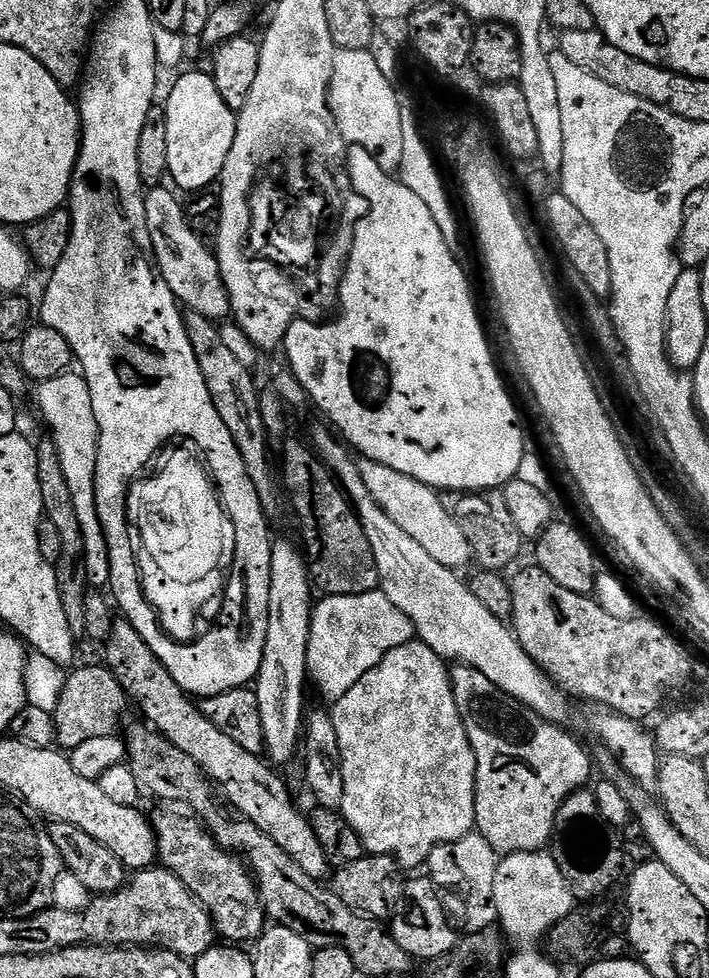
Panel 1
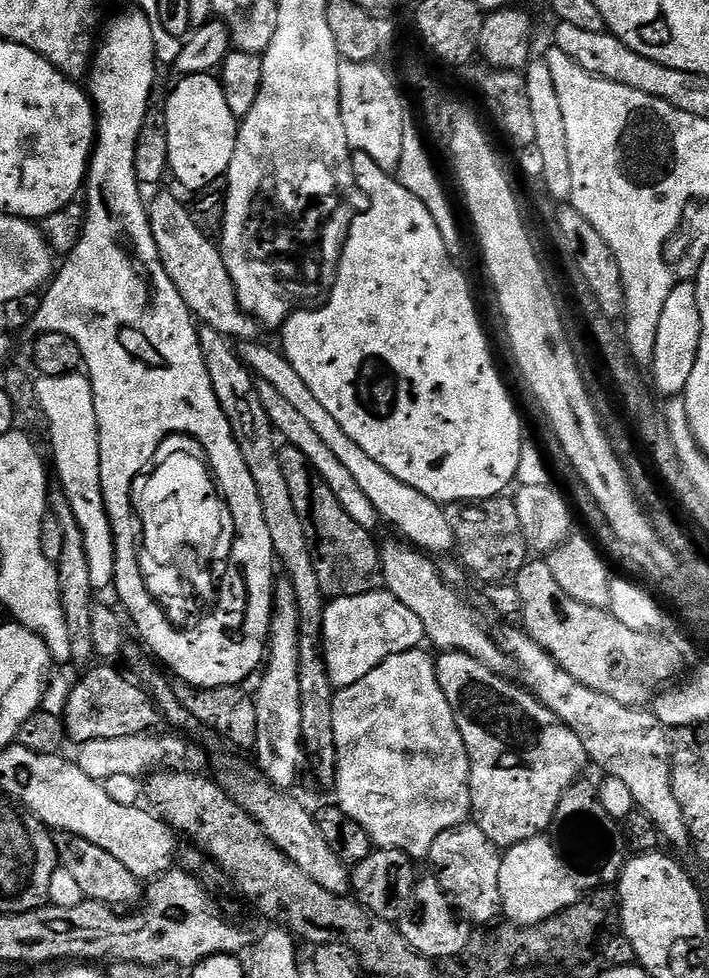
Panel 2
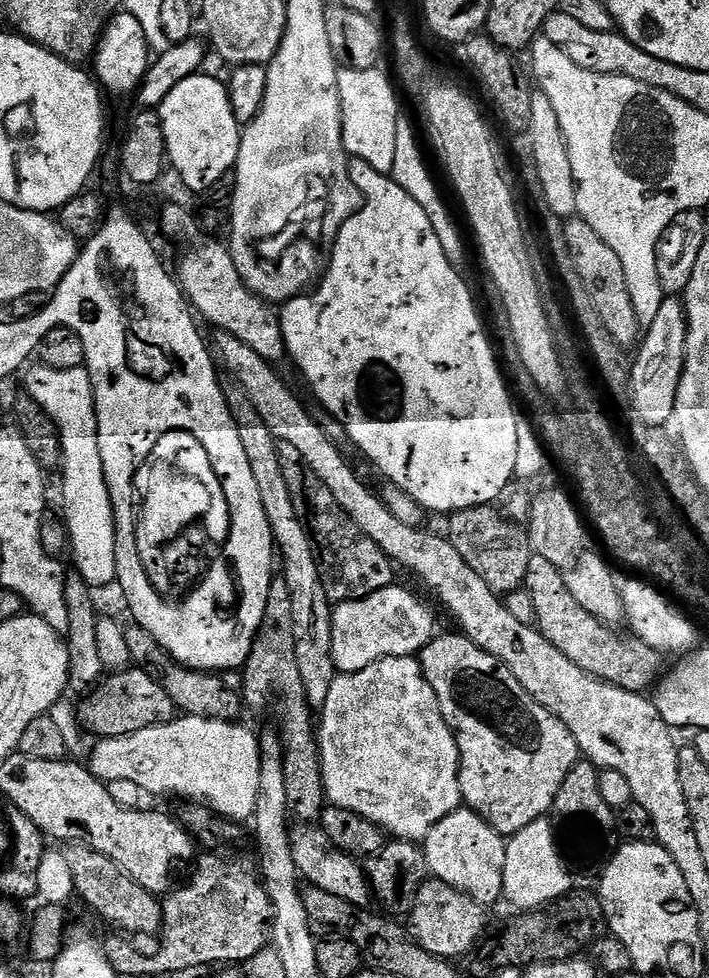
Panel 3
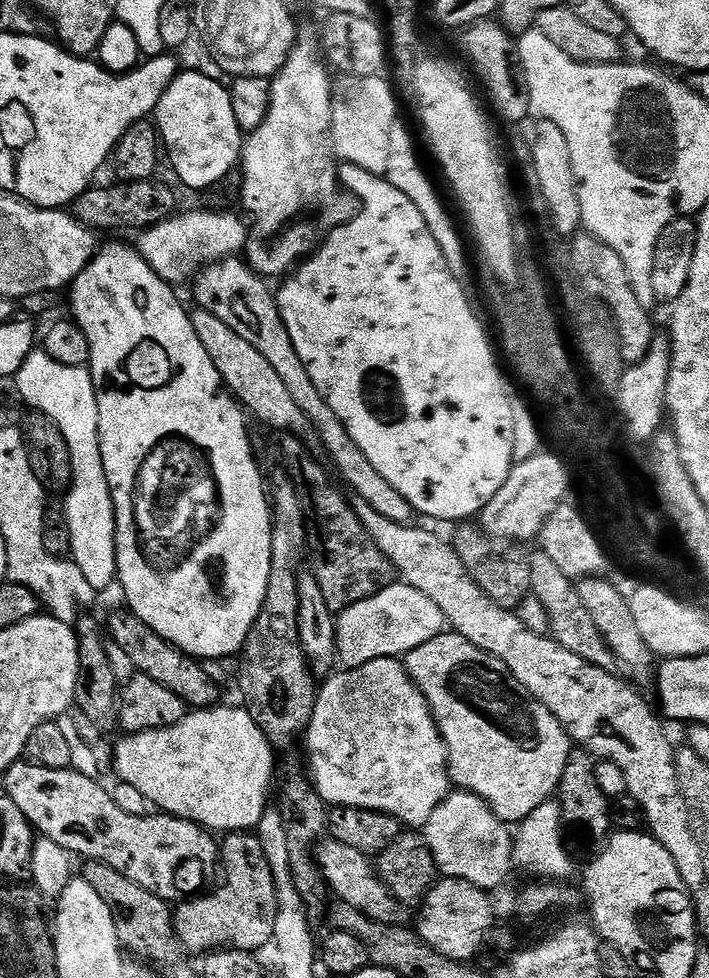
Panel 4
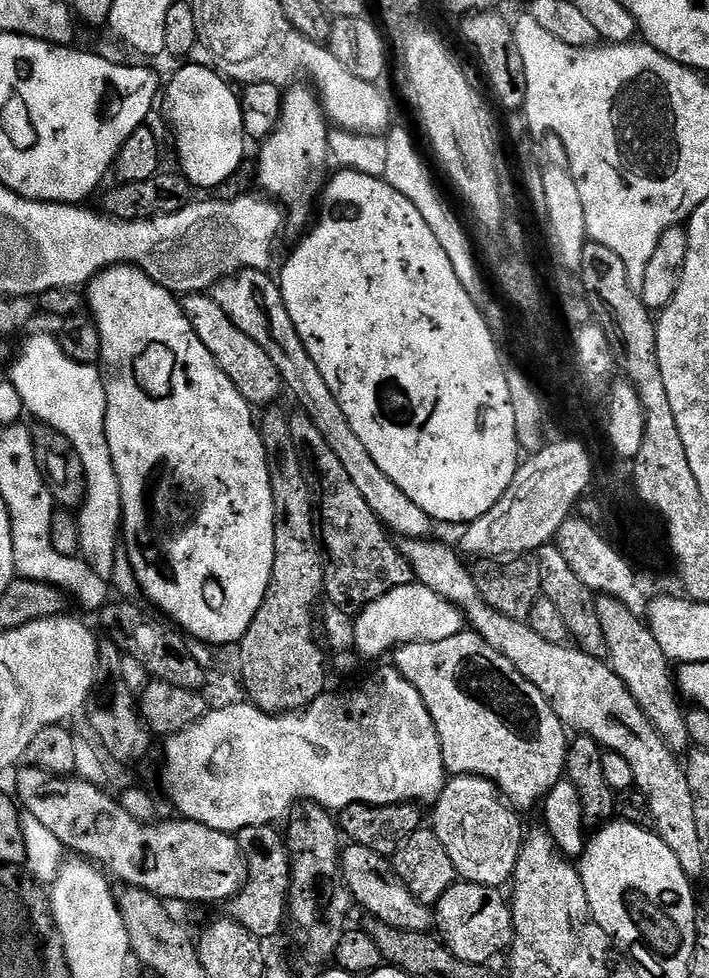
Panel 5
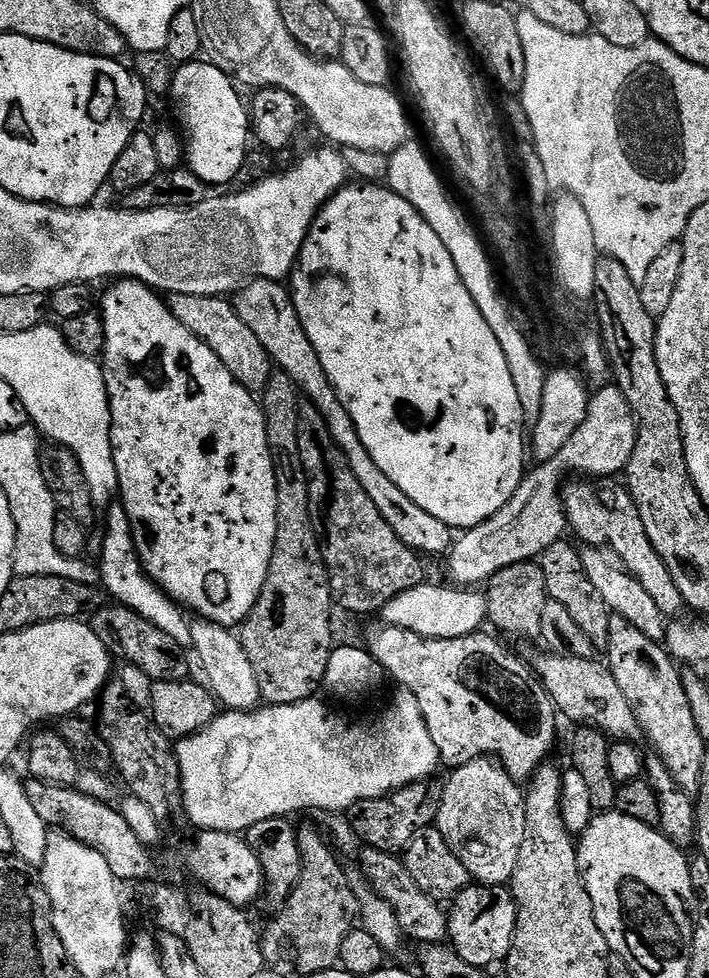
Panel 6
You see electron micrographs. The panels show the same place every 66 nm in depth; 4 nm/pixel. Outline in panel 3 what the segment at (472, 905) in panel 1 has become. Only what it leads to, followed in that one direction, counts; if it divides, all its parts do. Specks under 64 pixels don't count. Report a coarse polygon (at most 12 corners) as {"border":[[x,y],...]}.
{"border":[[461,806],[422,841],[429,873],[491,906],[505,837]]}

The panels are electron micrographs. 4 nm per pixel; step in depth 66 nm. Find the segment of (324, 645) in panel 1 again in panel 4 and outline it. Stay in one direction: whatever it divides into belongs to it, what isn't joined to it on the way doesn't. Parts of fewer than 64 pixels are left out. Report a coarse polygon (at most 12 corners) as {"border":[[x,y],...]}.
{"border":[[397,582],[336,616],[345,669],[403,658],[445,631],[442,610]]}

